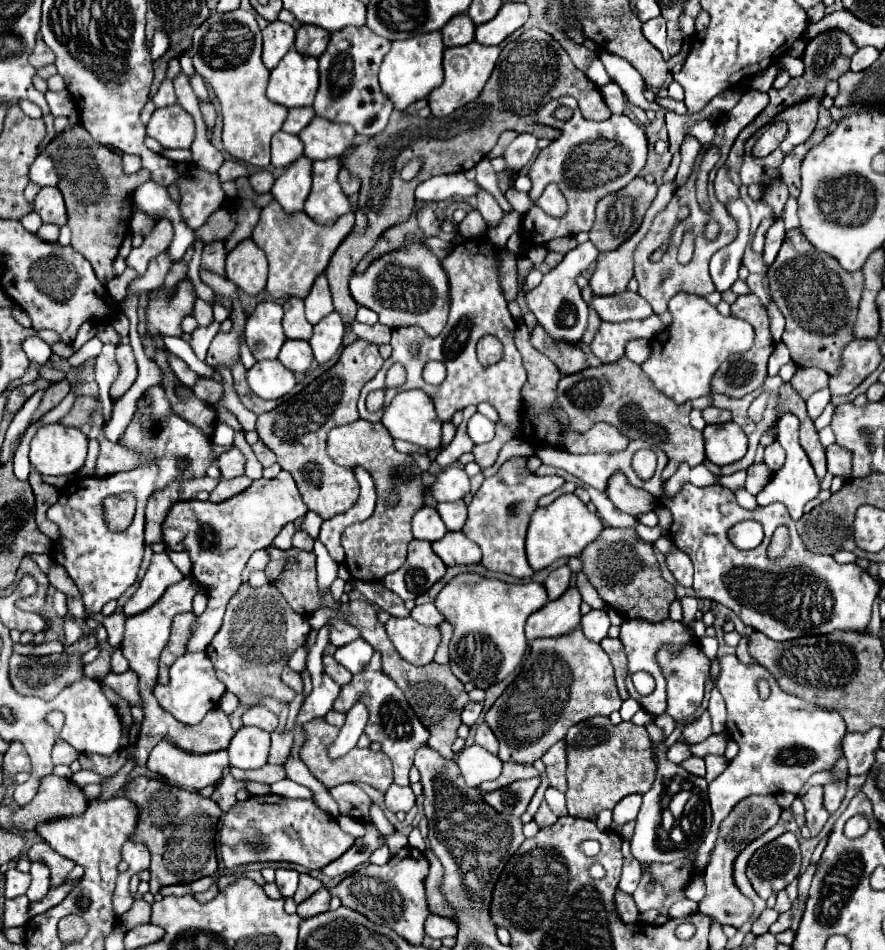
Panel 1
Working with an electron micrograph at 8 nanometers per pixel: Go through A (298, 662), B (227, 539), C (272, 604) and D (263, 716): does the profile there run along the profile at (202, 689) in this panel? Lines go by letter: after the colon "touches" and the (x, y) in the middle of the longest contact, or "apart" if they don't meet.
A: apart
B: touches (194, 652)
C: touches (215, 671)
D: apart

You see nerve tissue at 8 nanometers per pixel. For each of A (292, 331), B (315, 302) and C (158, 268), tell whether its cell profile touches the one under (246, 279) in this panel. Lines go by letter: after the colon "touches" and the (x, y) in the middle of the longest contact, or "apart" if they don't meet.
A: apart
B: apart
C: apart

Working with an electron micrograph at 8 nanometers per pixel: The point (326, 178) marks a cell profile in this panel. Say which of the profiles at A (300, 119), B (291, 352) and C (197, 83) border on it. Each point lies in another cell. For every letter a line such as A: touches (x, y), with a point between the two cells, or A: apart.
A: apart
B: apart
C: apart

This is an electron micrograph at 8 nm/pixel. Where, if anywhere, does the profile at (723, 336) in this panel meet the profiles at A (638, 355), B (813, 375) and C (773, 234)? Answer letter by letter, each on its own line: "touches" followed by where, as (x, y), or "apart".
A: touches (651, 352)
B: apart
C: apart

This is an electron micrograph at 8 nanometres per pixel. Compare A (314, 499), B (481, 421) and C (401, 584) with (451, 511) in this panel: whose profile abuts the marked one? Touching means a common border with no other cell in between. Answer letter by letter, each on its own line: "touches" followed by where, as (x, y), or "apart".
A: apart
B: apart
C: apart

